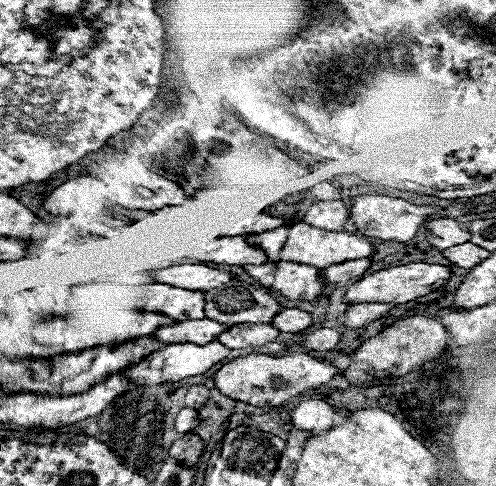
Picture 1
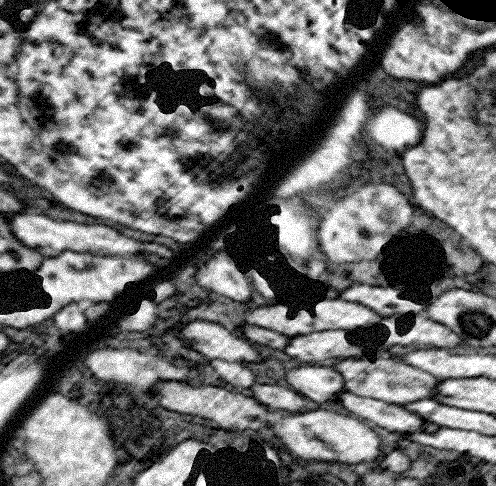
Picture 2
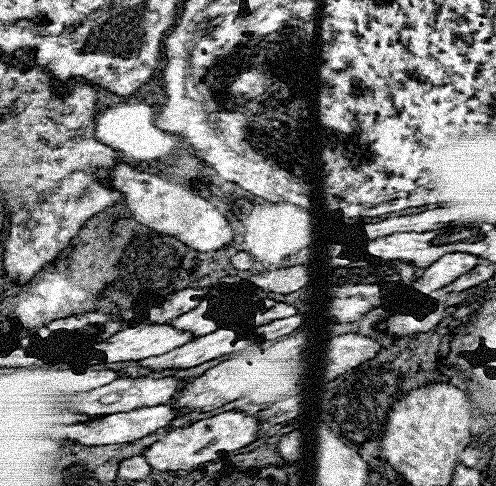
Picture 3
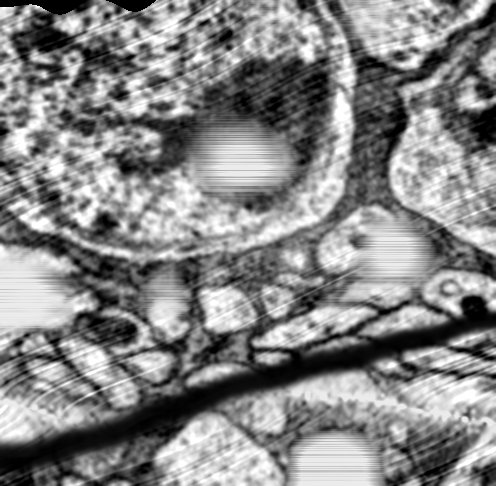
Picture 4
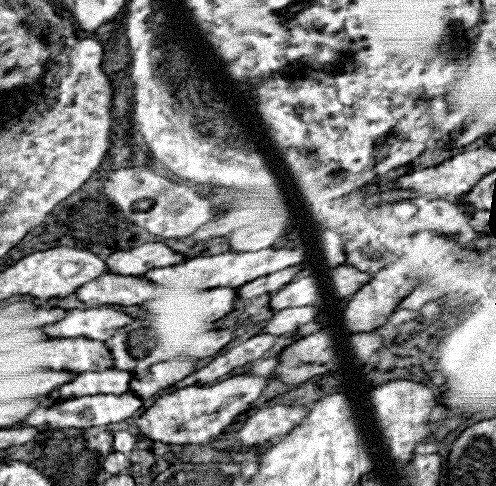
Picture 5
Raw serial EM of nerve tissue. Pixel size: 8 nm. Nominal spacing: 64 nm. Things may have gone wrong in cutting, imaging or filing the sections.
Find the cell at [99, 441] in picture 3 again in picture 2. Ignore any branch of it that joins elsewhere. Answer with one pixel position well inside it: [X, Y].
[391, 417]

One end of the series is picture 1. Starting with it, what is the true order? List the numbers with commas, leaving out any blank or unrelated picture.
1, 5, 4, 2, 3

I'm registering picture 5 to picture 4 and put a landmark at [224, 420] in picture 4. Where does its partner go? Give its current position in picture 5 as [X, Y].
[316, 406]

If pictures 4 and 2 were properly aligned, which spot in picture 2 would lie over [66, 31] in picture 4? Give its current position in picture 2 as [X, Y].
[125, 5]

